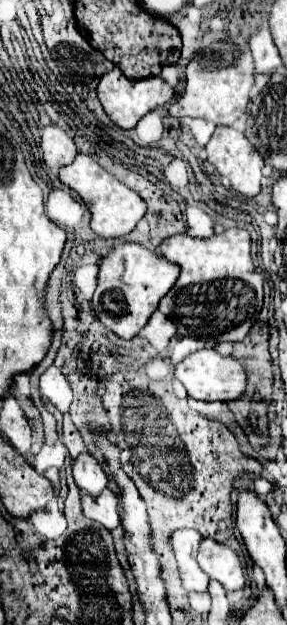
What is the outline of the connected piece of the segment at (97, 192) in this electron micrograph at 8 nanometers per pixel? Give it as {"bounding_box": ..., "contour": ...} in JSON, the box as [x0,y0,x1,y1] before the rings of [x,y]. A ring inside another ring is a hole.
{"bounding_box":[59,155,147,239],"contour":[[[77,155],[71,165],[61,167],[59,181],[65,187],[69,187],[81,195],[81,199],[85,201],[85,205],[91,211],[91,229],[103,239],[123,237],[123,235],[131,233],[147,211],[145,201],[135,191],[131,191],[121,181],[117,181],[111,173],[107,173],[99,163],[95,163],[87,155]]]}

